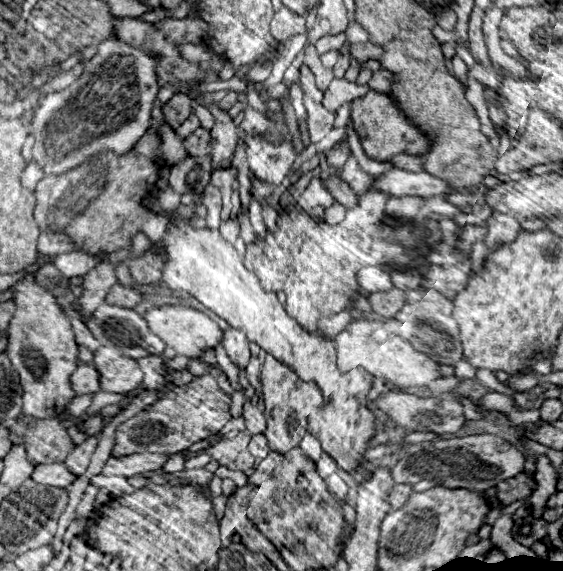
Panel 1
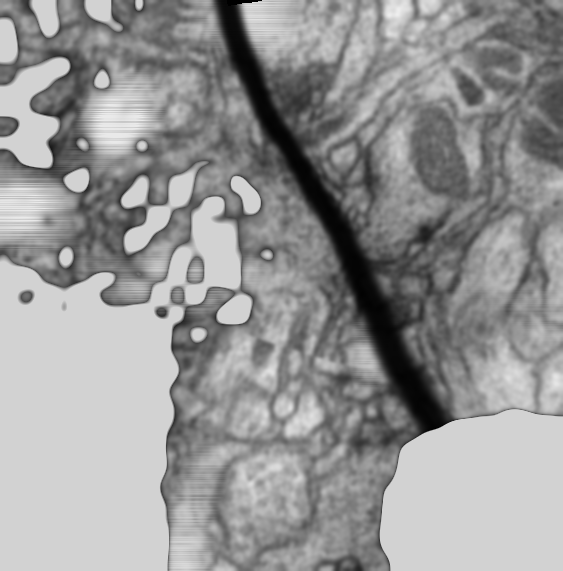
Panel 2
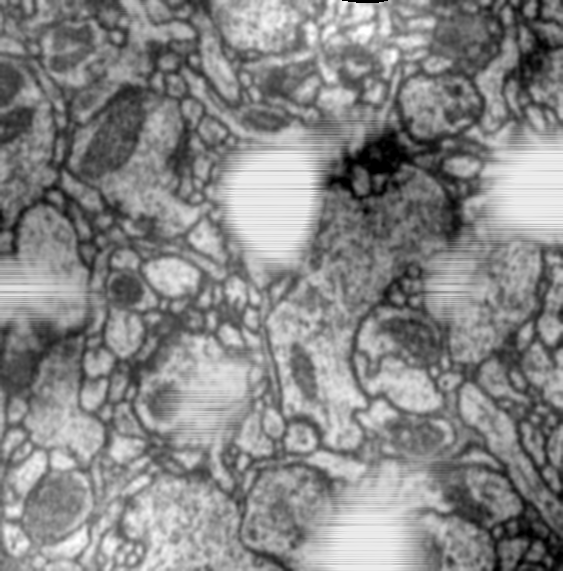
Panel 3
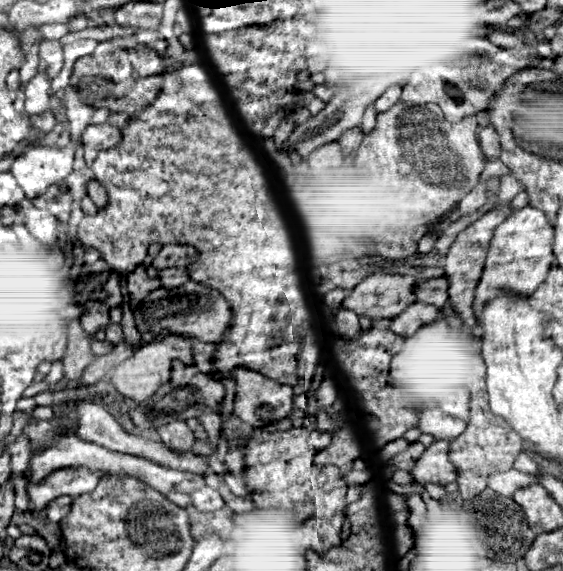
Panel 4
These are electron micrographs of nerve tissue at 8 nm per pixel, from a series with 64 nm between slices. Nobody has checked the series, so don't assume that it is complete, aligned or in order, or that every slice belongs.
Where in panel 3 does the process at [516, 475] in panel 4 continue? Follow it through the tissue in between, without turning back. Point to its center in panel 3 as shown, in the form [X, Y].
[60, 459]

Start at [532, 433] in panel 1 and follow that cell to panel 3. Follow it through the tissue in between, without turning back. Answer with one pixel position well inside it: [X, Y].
[552, 478]

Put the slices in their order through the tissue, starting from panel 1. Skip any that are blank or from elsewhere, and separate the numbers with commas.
1, 3, 2, 4

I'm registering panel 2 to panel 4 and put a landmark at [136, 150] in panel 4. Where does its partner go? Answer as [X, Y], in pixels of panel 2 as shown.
[162, 174]

